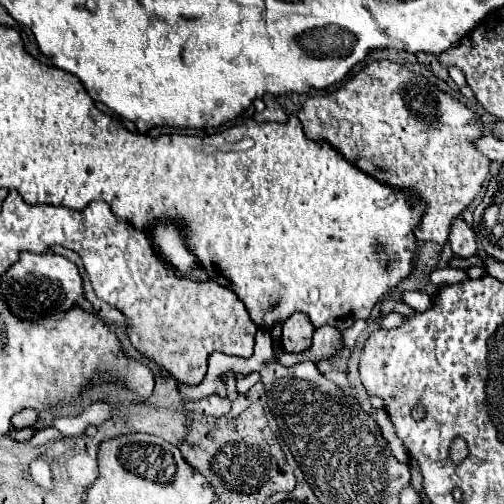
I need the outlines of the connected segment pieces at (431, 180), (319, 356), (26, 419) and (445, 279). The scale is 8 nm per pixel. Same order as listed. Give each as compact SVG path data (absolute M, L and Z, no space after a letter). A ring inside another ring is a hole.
M373 61L329 95L307 97L297 117L307 137L315 141L329 141L353 165L373 175L377 181L399 191L415 189L419 197L425 199L427 211L421 219L421 227L415 229L419 241L435 241L445 245L453 219L459 217L461 211L477 197L489 175L491 161L473 145L483 135L481 115L453 95L439 91L427 77L417 75L409 67L395 61Z
M321 327L313 335L311 351L305 351L305 353L299 353L299 355L283 353L283 355L277 355L275 361L281 363L281 365L295 365L295 363L301 363L301 361L313 361L313 363L331 361L331 359L339 357L341 349L343 349L341 331L337 331L333 327Z
M23 409L23 411L19 411L19 413L11 419L11 423L13 423L15 429L23 429L23 427L35 425L37 417L39 417L39 413L37 413L35 409Z
M445 267L445 269L437 269L431 273L431 283L435 285L451 285L451 283L461 283L467 281L469 275L465 269L457 269L457 267Z

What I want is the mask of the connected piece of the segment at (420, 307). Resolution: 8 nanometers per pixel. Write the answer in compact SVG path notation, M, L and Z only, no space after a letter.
M413 291L413 293L403 293L403 303L407 303L415 311L427 311L431 309L433 299L423 291Z

